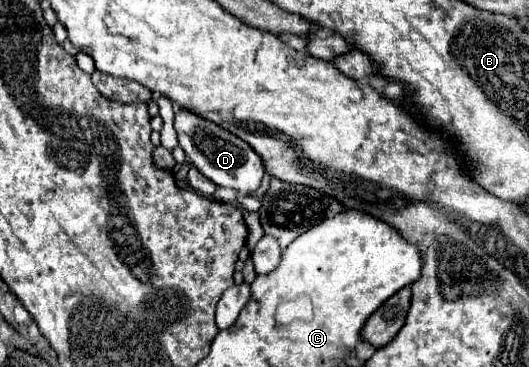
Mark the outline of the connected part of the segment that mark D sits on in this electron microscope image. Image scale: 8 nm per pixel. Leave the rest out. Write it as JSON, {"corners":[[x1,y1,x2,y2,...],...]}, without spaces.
{"corners":[[179,108,175,112,175,130,177,130,177,138,179,138,179,146,185,150,189,162,205,176,209,178,215,186,227,186,233,188,241,194,253,194,263,176,265,176,265,168,263,168,263,160,261,156,247,144,243,142,239,136,231,134,229,130,201,118,199,114]]}

